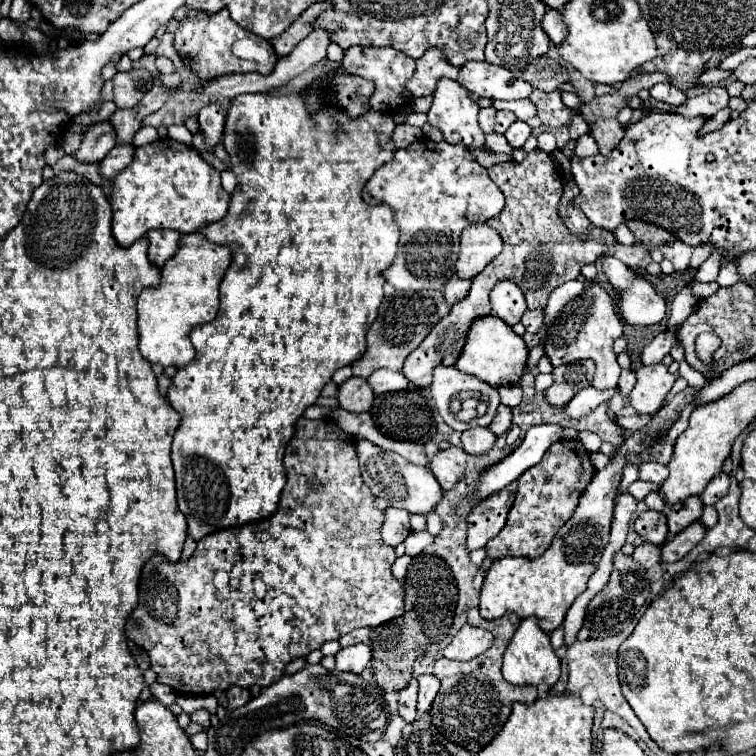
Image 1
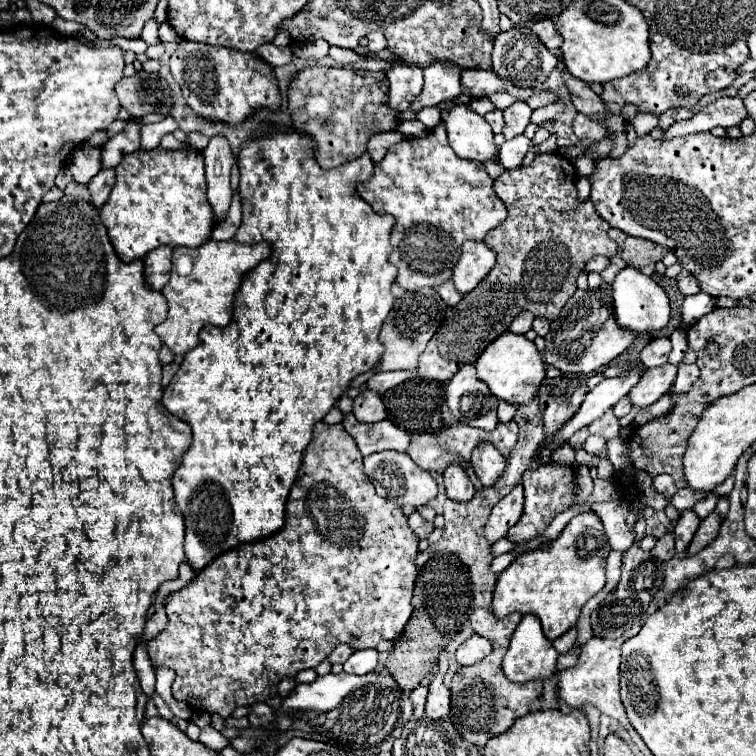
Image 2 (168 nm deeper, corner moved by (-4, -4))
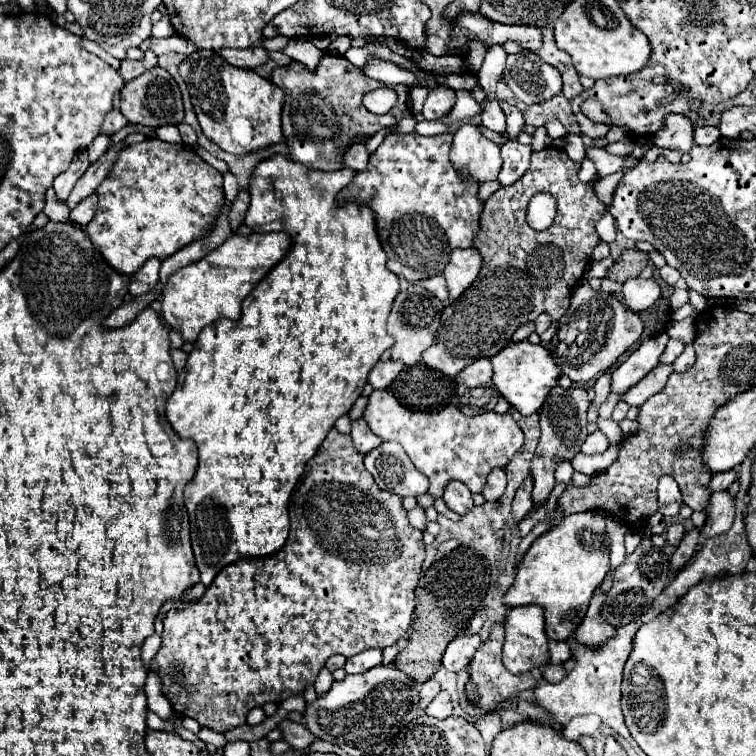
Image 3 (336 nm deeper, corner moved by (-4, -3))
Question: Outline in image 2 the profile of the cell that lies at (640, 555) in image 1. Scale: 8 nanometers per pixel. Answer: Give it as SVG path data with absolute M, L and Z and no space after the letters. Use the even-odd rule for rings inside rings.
M668 532L664 538L660 538L650 552L654 558L658 558L662 562L668 562L670 558L674 558L674 536L672 536L672 532Z

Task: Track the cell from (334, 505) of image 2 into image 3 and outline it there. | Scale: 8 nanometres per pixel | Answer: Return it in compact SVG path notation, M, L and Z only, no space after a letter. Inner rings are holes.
M332 429L328 433L328 437L324 439L324 443L318 449L316 459L312 459L306 465L306 471L296 487L296 491L290 497L290 535L286 545L266 557L266 559L240 559L228 567L224 567L214 583L208 587L208 591L204 593L204 597L200 597L198 601L190 603L186 609L170 609L164 617L164 631L162 631L162 645L158 649L158 653L154 655L154 659L148 663L150 671L154 671L156 675L160 675L162 679L162 693L168 697L168 701L172 703L172 709L176 715L180 717L192 717L200 723L200 727L208 727L216 733L226 733L238 725L246 723L246 715L250 709L254 707L262 707L264 703L282 703L284 699L292 697L292 695L300 695L304 693L304 689L308 685L312 685L320 673L320 669L326 665L328 657L332 655L344 655L344 657L352 657L364 649L376 647L376 649L386 649L390 645L394 645L400 637L404 637L410 629L412 623L412 613L416 607L416 595L414 589L418 585L420 579L420 567L424 561L424 543L422 543L422 531L416 531L408 519L406 519L406 511L402 507L402 499L392 493L392 491L382 491L376 481L372 479L372 475L366 471L362 457L350 435L342 435L336 429Z

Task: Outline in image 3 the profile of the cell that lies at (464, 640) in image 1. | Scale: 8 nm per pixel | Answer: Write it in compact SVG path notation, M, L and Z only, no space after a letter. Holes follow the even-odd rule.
M460 635L456 637L444 651L442 657L442 665L448 671L462 671L468 667L468 663L472 661L476 649L480 647L482 639L480 635Z

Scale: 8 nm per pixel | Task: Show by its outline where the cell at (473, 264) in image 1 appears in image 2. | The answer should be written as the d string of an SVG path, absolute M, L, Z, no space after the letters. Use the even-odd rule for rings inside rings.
M476 240L464 242L460 260L452 276L456 290L462 294L472 292L494 266L496 266L496 254L484 242Z

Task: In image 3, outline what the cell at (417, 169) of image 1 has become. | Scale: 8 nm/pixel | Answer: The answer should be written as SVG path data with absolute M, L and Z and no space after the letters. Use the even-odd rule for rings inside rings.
M418 133L386 135L382 145L370 155L368 167L336 195L336 203L362 203L372 209L378 239L388 255L386 267L410 283L440 275L448 255L456 247L472 247L482 203L476 183L464 181L452 167L448 153L452 135L440 133L422 137Z

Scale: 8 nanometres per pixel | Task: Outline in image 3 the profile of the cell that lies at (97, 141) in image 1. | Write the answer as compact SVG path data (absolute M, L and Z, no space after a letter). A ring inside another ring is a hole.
M80 151L74 159L74 163L64 171L60 173L56 179L54 179L54 193L56 193L56 199L58 201L66 201L66 197L70 195L74 183L84 175L84 171L88 169L88 153L86 151Z

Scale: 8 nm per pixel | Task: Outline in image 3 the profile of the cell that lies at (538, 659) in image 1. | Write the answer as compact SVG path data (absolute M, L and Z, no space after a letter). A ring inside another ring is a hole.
M540 605L512 607L504 621L506 639L502 649L502 661L512 673L526 673L534 667L544 667L548 661L548 637L544 633L544 609Z

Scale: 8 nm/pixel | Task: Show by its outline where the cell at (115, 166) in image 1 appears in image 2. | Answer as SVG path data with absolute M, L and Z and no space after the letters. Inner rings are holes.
M104 168L104 170L100 170L100 172L88 182L88 188L90 188L90 192L92 192L92 204L94 204L96 208L100 208L100 206L108 200L114 182L116 182L114 168Z

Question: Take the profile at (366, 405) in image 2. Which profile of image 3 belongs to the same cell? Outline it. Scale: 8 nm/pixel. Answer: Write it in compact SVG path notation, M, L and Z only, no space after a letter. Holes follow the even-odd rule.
M374 391L370 395L364 419L378 437L396 441L404 447L416 469L428 477L428 493L434 497L442 495L450 481L462 481L472 493L480 493L488 473L496 467L504 469L524 443L524 433L510 413L498 415L494 411L484 411L482 415L468 417L452 405L430 413L412 411L390 391Z

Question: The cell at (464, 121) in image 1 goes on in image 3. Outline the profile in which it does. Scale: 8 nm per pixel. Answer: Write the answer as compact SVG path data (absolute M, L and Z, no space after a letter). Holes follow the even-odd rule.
M462 125L456 131L450 161L460 169L462 179L474 183L494 181L502 167L500 147L486 139L474 125Z

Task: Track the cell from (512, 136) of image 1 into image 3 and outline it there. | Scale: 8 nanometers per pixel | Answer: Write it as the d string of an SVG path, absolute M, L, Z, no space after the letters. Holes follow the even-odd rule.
M510 139L502 145L504 165L498 175L500 187L510 187L512 183L516 183L516 179L520 179L524 175L524 171L530 165L530 155L532 155L530 145L522 145L522 143L510 141Z

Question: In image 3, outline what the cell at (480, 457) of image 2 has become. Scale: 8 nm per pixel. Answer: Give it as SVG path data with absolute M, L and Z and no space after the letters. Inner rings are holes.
M494 469L488 475L488 481L486 481L482 495L486 501L496 501L496 499L500 499L504 489L506 489L506 473L504 473L504 469Z

